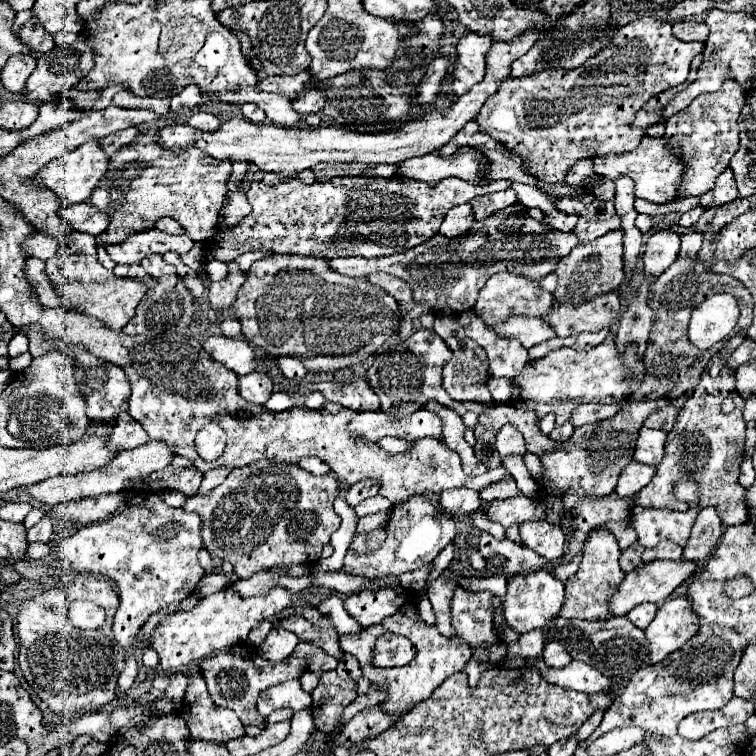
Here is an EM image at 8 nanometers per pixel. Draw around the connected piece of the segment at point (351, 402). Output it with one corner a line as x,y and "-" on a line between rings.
352,372
352,380
328,380
328,382
308,382
300,384
296,392
306,394
312,390
320,390
328,402
346,406
350,410
380,410
380,400
372,392
366,376
360,376
358,372

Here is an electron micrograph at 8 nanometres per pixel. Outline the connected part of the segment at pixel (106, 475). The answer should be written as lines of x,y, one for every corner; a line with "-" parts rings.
146,442
144,446
138,446
134,450
124,450
120,452
110,464
98,468
98,470
92,470
92,472
84,472
84,474
74,474
74,476
54,476
54,478
48,478
40,484
30,484
30,486
24,486
22,490
26,494
30,494
32,498
36,498
38,502
42,504
48,504
48,506
56,506
60,502
66,502
66,500
78,500
78,498
96,498
100,494
108,494
108,492
120,492
128,486
128,480
136,480
138,476
144,476
144,474
152,474
156,470
162,470
166,464
172,462
172,458
176,456
176,452
172,452
170,444
160,444
160,442

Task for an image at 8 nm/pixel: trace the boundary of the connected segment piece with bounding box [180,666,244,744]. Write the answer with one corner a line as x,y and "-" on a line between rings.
192,666
186,676
190,684
180,712
190,728
190,736
194,740
208,740
218,744
226,744
228,740
244,736
244,724
238,720
238,716
232,710
220,708
212,702
200,668

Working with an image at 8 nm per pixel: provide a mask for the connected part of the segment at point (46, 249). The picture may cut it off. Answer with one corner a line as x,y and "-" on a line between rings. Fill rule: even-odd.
36,232
36,234
32,234
32,236
28,236
24,240
22,248
24,248
24,252
28,256
36,256
40,260
48,260
60,250
60,238
48,236
44,232

